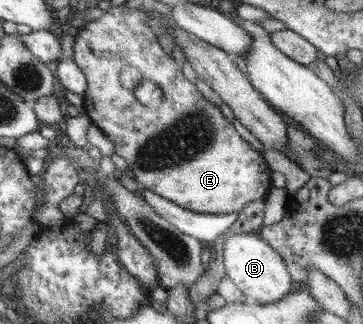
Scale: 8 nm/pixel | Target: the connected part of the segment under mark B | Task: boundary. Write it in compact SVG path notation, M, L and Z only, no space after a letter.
M240 232L226 237L222 244L221 261L225 266L225 276L236 284L247 299L254 299L260 304L267 305L290 293L294 280L288 274L286 263L258 233Z

